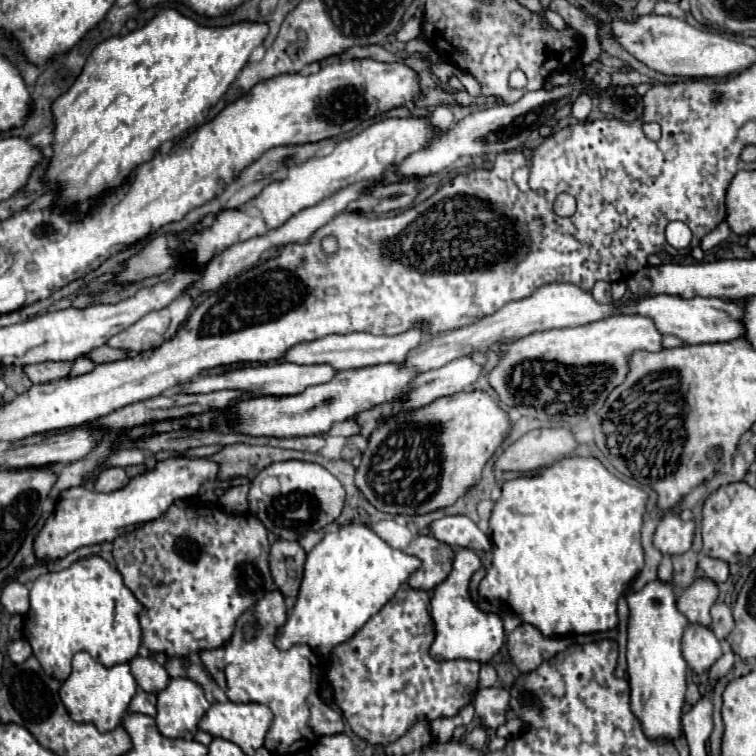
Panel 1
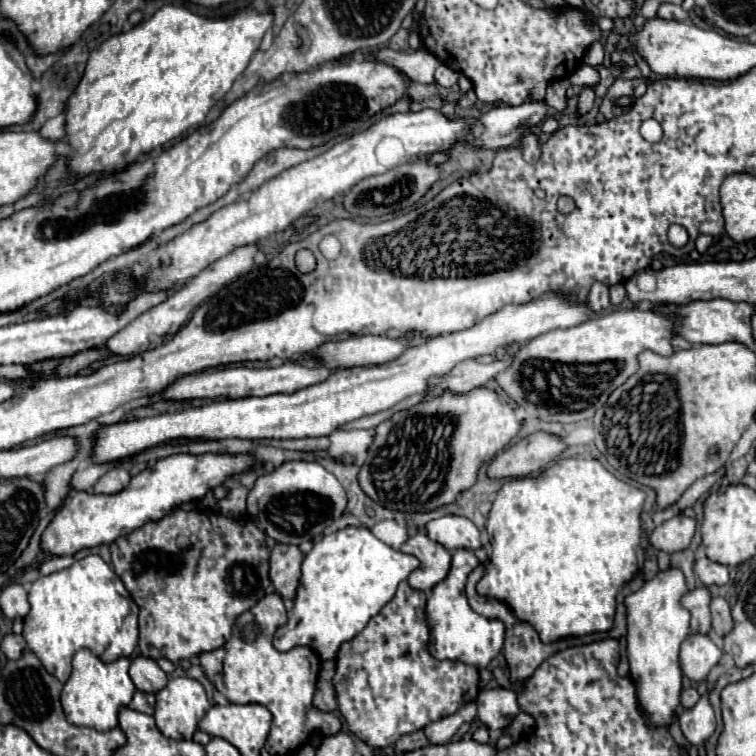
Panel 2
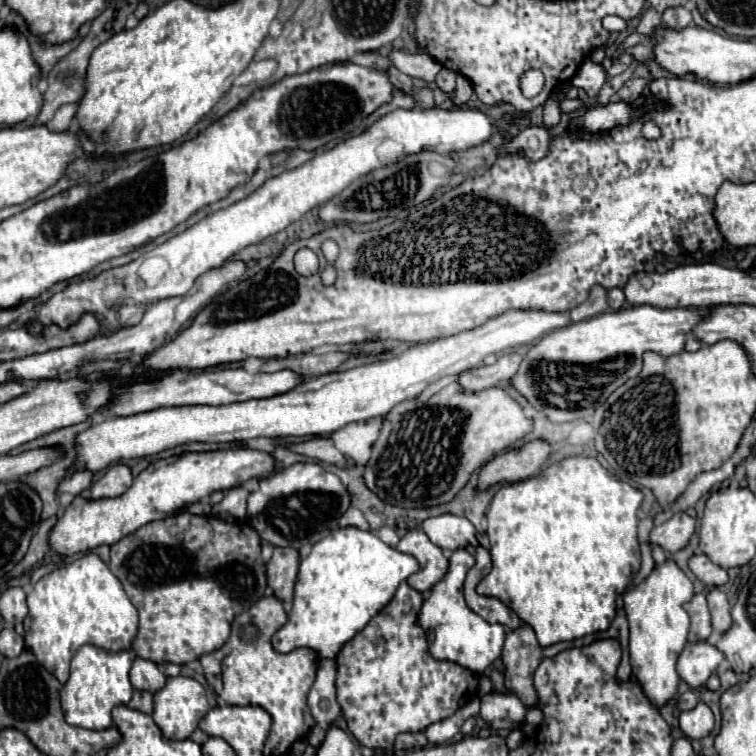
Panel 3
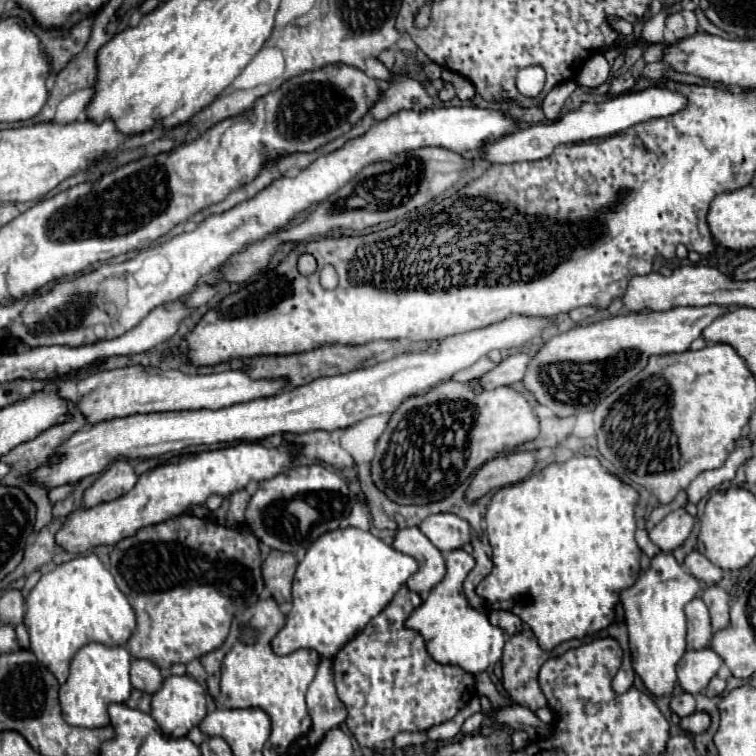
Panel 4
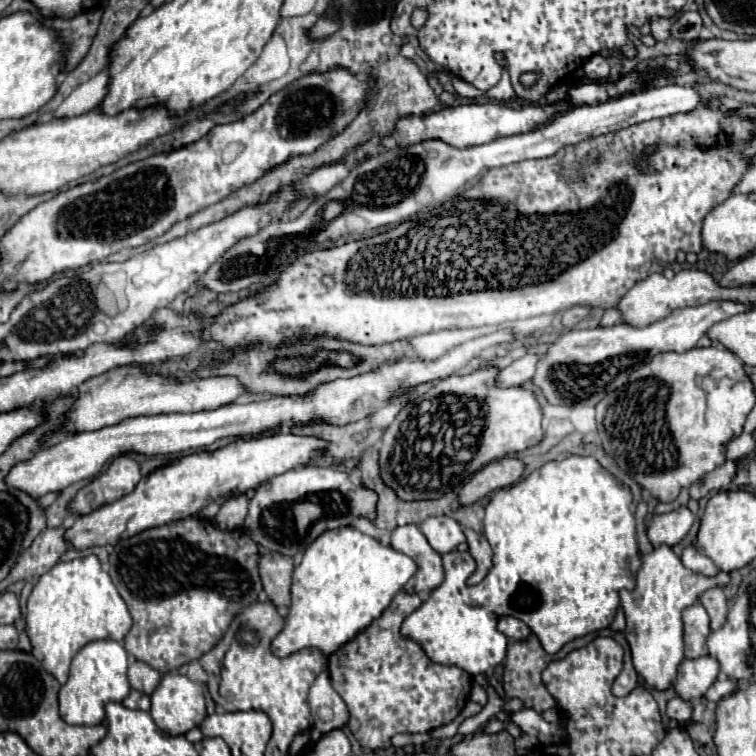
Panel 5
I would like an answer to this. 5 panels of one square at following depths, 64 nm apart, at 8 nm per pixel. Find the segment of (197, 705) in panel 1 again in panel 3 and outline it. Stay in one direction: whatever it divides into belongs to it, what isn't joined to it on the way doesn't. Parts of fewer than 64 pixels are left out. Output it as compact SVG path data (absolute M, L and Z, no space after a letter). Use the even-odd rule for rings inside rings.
M188 676L168 678L164 688L154 694L152 718L156 720L156 724L162 730L162 734L166 738L170 738L170 740L184 740L184 738L188 738L206 712L208 712L206 692L204 692L202 684L198 680L194 680L194 678L188 678Z

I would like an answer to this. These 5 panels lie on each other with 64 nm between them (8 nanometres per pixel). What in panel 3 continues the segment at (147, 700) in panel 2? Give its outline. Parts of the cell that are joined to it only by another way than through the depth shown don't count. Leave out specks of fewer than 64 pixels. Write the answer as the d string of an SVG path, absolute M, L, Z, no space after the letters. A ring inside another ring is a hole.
M136 690L134 696L132 696L132 700L128 702L128 706L134 710L139 710L151 715L153 712L153 694Z

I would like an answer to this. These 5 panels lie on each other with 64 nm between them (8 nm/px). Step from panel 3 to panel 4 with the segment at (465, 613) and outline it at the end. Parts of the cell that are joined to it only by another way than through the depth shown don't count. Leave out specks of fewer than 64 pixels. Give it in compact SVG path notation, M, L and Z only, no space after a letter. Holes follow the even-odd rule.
M452 550L446 556L446 576L432 588L430 596L406 620L406 628L422 634L428 654L440 664L454 664L470 674L484 672L488 666L500 662L506 642L503 630L490 624L488 614L472 608L462 590L462 582L474 566L474 558L464 550Z

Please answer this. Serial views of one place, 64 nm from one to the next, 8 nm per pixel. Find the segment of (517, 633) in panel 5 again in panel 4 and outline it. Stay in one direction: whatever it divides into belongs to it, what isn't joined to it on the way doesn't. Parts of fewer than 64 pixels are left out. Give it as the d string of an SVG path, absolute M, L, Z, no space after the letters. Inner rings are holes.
M504 610L488 612L488 618L494 626L502 628L508 636L514 636L516 632L522 632L522 620L518 616L514 616L512 612L504 612Z

